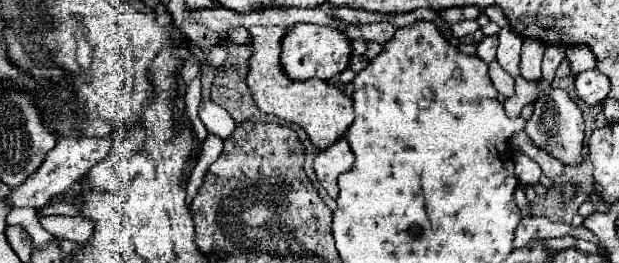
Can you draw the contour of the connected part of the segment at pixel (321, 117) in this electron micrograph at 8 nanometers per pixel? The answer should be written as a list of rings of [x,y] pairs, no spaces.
[[[271,25],[251,27],[249,31],[253,37],[253,57],[249,63],[247,83],[255,99],[255,105],[263,113],[271,113],[289,123],[301,125],[319,151],[329,149],[333,141],[339,141],[345,135],[349,123],[353,123],[353,99],[347,97],[343,89],[325,83],[323,79],[293,81],[285,75],[285,71],[281,71],[281,39],[285,37],[287,29]]]

